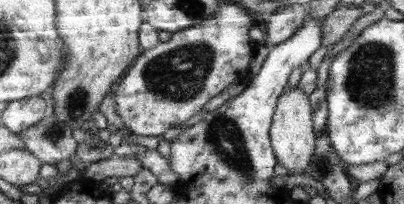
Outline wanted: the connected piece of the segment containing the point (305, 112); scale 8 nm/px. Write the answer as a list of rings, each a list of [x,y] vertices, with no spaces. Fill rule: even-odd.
[[[295,86],[286,90],[284,96],[278,101],[276,115],[273,118],[271,129],[272,146],[276,150],[281,166],[287,169],[288,174],[305,174],[316,157],[317,133],[313,123],[313,107],[309,95]]]

